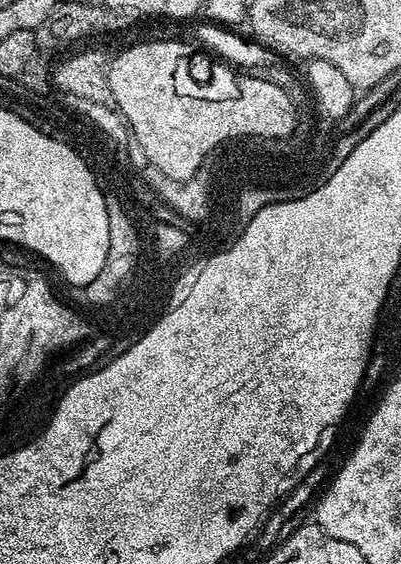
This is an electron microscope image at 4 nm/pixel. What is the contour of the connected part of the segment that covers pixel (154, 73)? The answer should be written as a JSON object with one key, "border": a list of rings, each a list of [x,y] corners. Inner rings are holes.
{"border":[[[179,39],[139,43],[136,47],[125,48],[116,59],[114,56],[107,68],[114,106],[125,120],[138,150],[143,151],[150,163],[165,173],[165,177],[174,179],[192,178],[207,155],[221,145],[225,137],[235,136],[236,133],[278,136],[285,129],[297,127],[295,103],[285,88],[267,79],[254,79],[251,73],[236,73],[226,62],[216,62],[206,50],[191,43],[182,43]]]}

